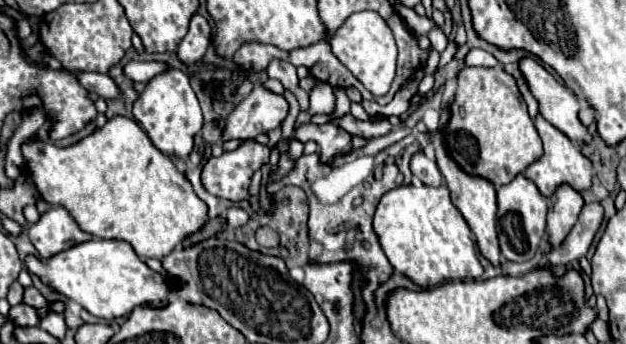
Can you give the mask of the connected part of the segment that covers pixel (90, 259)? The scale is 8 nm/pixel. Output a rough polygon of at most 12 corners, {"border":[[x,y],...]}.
{"border":[[93,238],[29,274],[105,320],[165,306],[165,276],[123,240]]}

